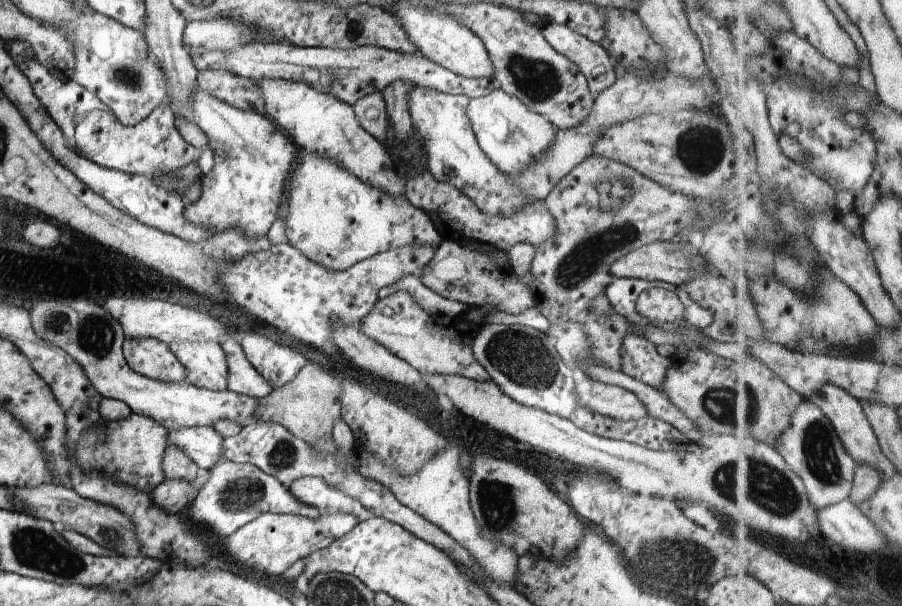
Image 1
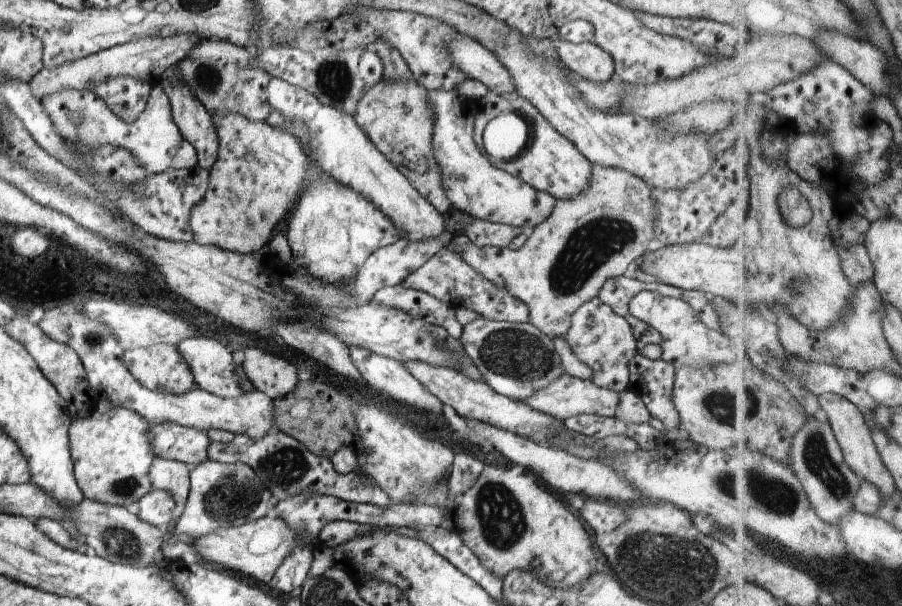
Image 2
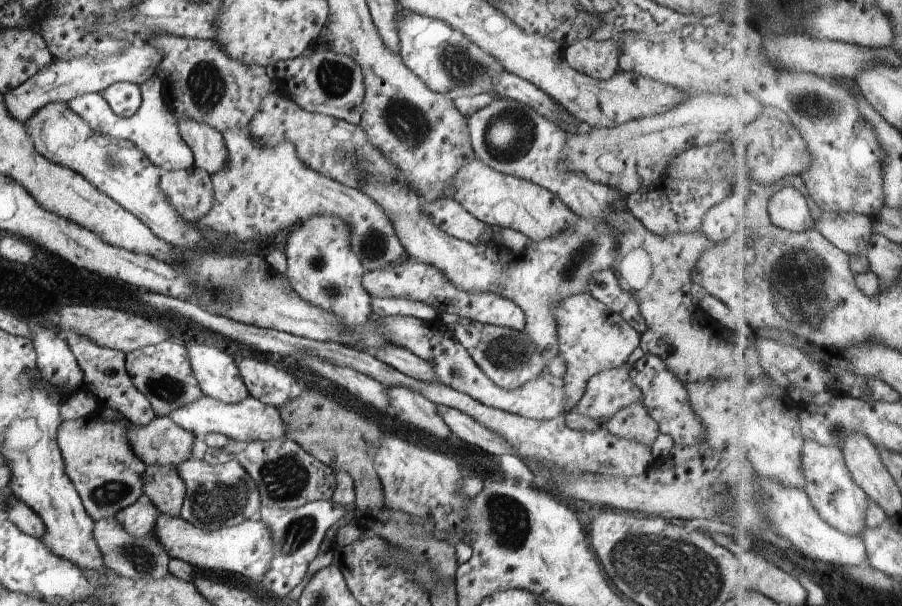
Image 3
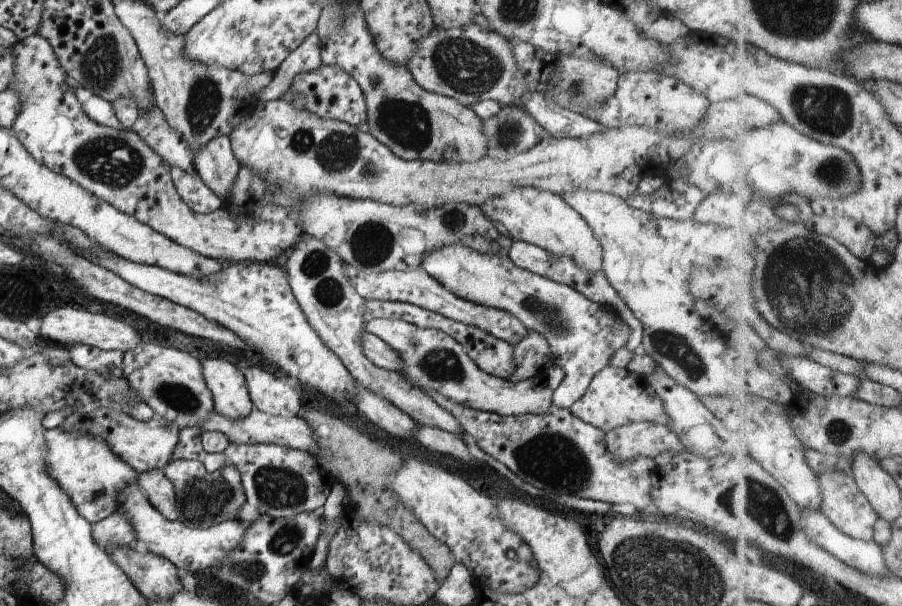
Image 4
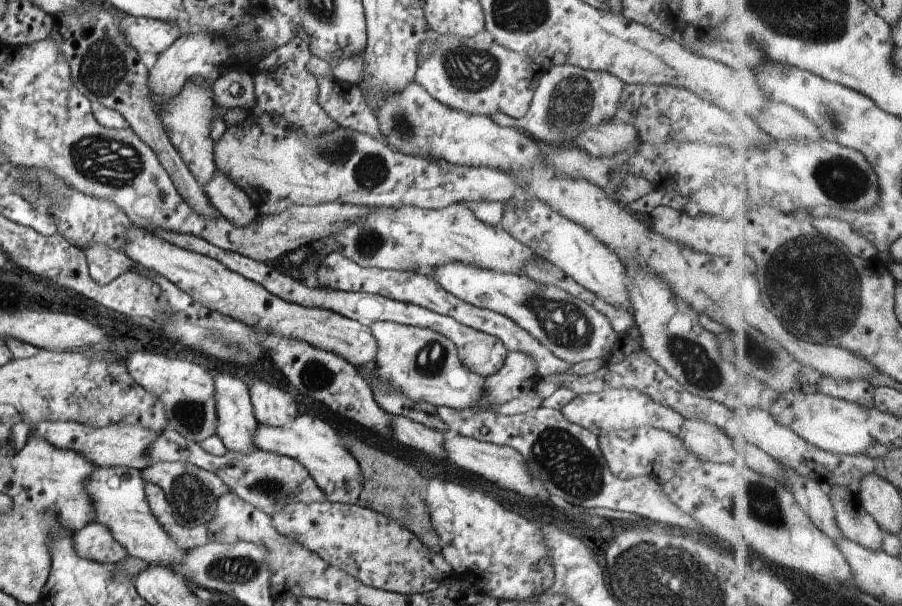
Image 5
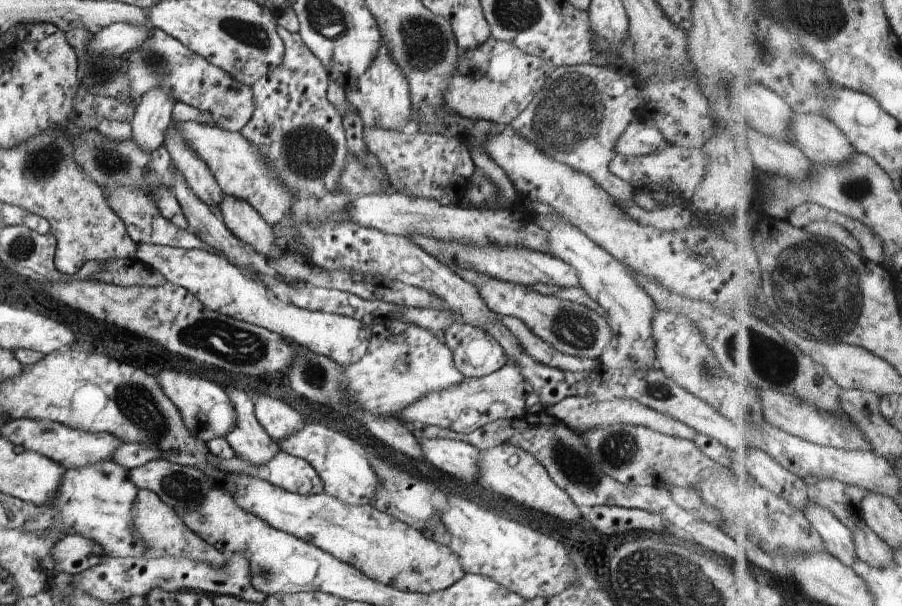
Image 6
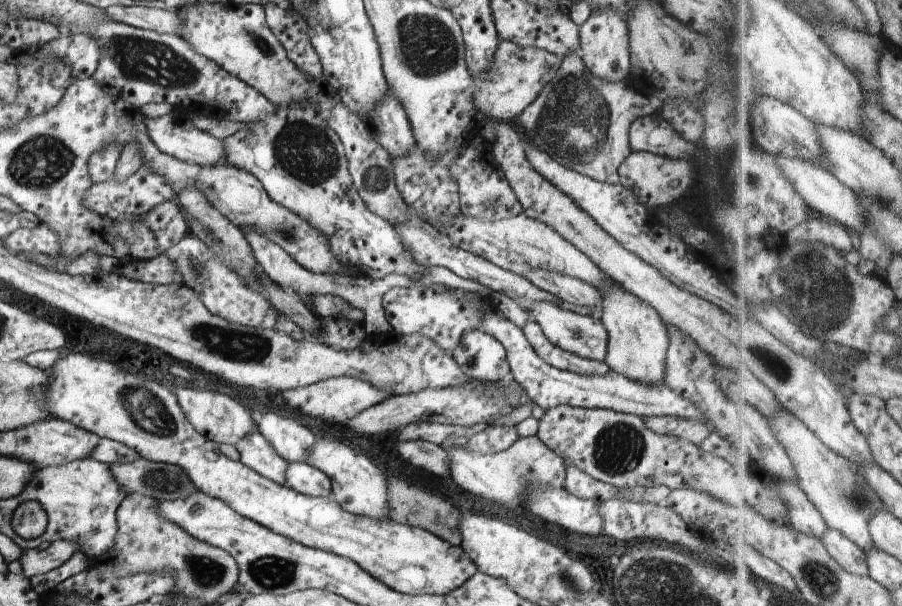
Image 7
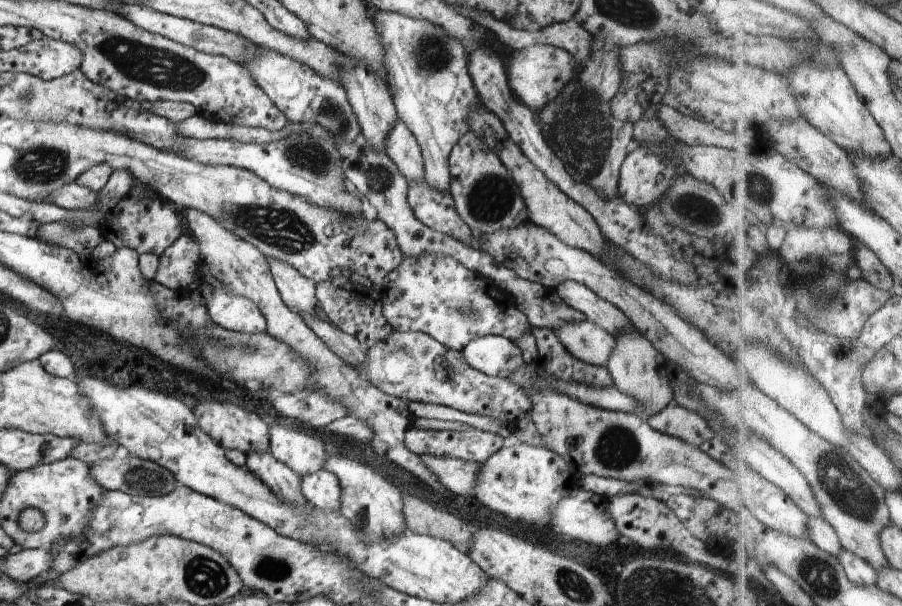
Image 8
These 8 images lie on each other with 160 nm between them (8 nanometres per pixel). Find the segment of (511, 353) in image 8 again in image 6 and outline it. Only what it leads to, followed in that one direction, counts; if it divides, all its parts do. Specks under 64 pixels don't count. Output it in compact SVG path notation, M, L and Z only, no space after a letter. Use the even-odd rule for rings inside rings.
M455 322L447 327L443 340L463 377L491 374L507 361L503 349L490 334L467 323Z

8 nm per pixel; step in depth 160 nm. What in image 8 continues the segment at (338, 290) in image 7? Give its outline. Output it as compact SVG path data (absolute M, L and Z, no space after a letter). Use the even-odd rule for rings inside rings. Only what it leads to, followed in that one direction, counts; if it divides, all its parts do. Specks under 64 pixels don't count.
M269 258L266 261L282 303L297 315L311 314L316 304L315 284L284 262Z

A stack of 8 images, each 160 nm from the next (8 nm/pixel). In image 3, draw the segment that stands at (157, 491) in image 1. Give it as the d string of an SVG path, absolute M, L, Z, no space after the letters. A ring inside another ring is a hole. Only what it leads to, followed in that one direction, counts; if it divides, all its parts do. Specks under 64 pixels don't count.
M142 497L134 504L118 511L114 518L121 524L121 528L131 534L132 539L135 540L141 536L153 534L157 516L159 516L159 510L148 499Z

